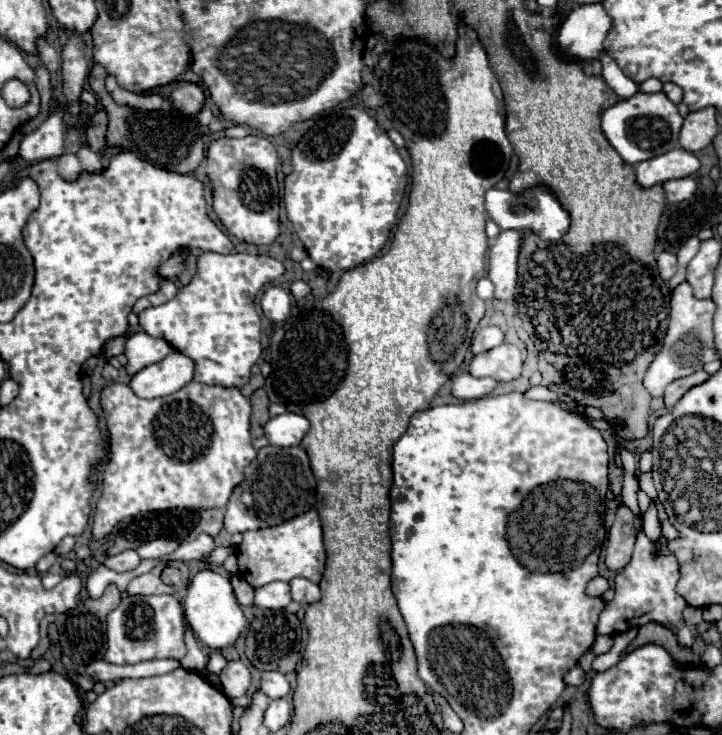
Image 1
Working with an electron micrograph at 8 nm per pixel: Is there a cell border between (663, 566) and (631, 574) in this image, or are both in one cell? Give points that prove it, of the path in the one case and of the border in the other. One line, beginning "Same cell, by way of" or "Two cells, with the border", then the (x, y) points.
Same cell, by way of (647, 577)

